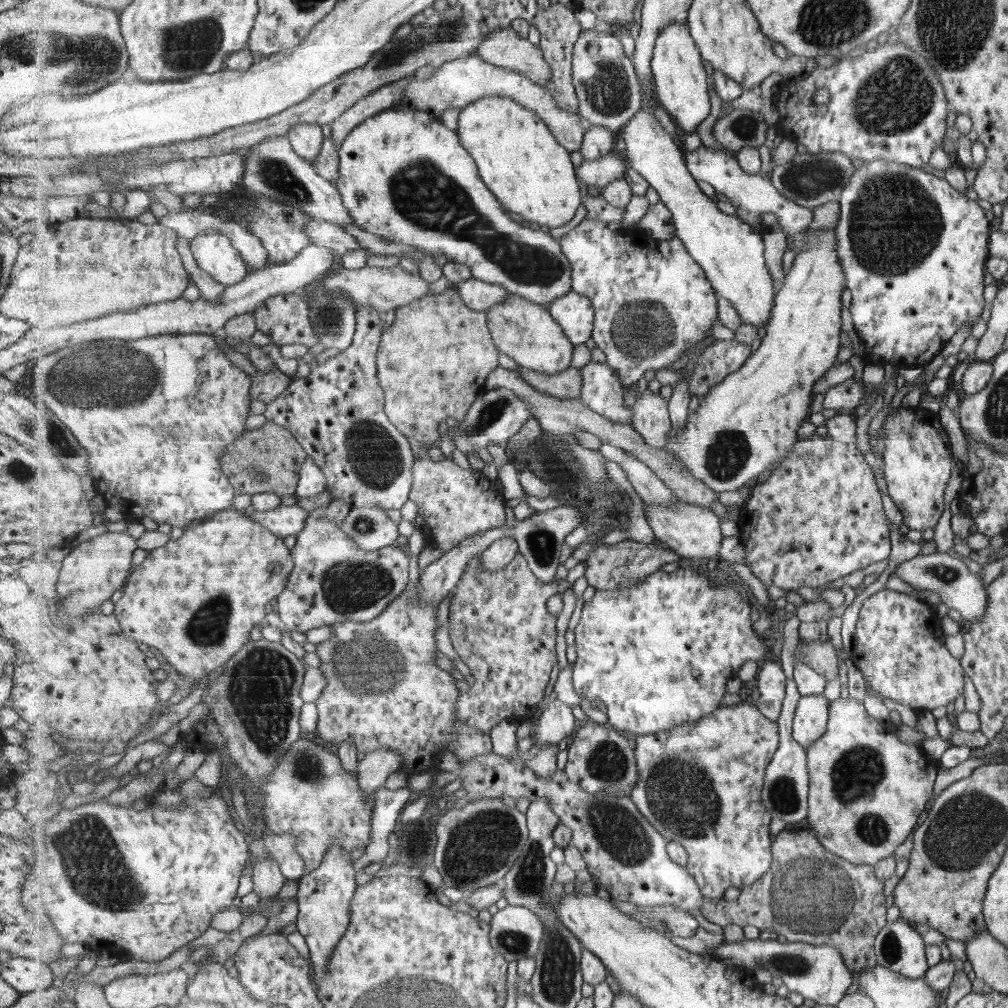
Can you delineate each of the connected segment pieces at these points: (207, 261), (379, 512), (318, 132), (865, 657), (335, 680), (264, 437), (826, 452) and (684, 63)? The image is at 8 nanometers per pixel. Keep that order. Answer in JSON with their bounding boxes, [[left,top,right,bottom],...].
[[190,231,252,287],[342,507,399,551],[288,124,326,165],[850,589,965,712],[316,583,494,774],[221,421,308,496],[738,435,889,590],[652,24,713,135]]

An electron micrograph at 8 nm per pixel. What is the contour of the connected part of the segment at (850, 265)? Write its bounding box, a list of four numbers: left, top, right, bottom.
[837,159,987,366]

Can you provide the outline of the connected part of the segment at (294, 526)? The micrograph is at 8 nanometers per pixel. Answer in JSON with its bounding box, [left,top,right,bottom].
[249,504,311,538]

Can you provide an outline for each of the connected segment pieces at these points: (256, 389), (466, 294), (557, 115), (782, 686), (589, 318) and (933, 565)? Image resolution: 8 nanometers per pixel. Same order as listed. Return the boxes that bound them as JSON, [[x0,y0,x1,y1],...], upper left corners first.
[[251,364,293,403],[457,277,509,312],[400,52,586,153],[756,659,788,722],[549,289,596,345],[893,553,987,625]]

